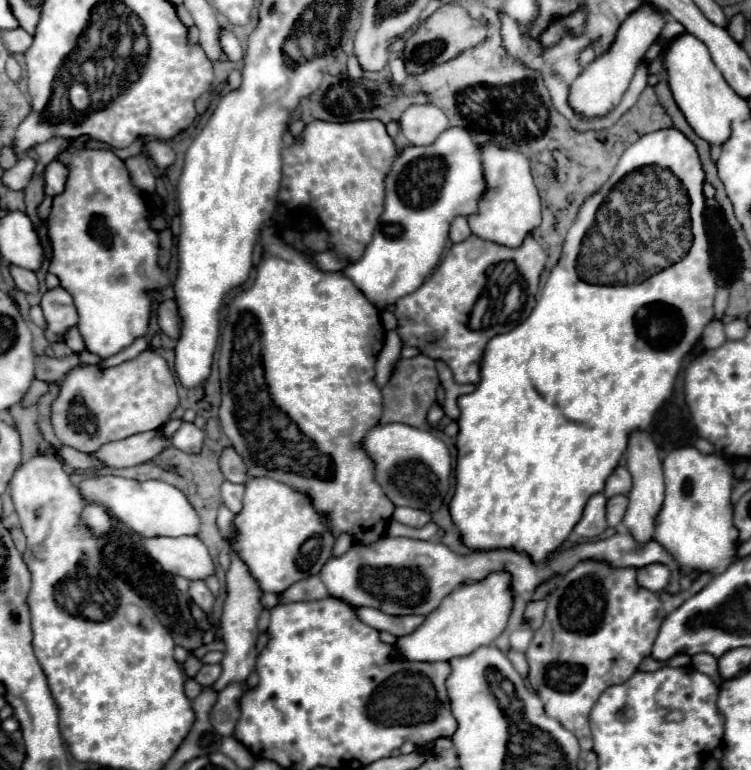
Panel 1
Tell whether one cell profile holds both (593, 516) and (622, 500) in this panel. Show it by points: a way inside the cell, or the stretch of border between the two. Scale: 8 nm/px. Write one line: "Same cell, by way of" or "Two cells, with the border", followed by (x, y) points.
Two cells, with the border (607, 498), (605, 514), (607, 519), (607, 528)

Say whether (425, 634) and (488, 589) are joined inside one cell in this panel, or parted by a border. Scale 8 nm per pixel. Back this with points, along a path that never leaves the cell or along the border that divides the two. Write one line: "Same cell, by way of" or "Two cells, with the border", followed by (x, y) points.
Same cell, by way of (453, 606)

